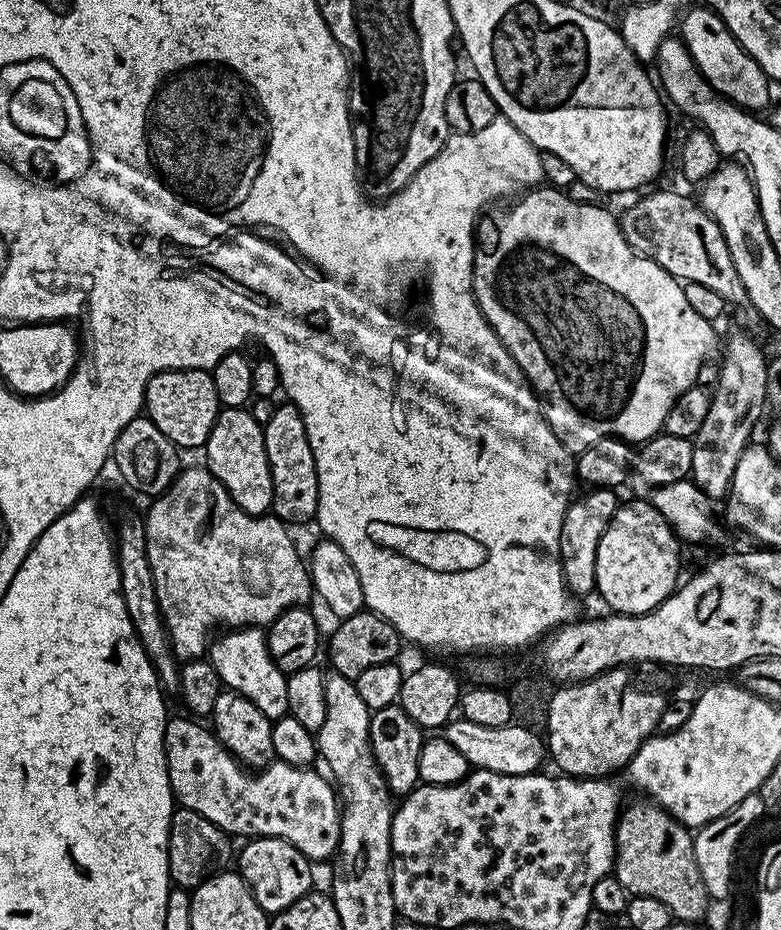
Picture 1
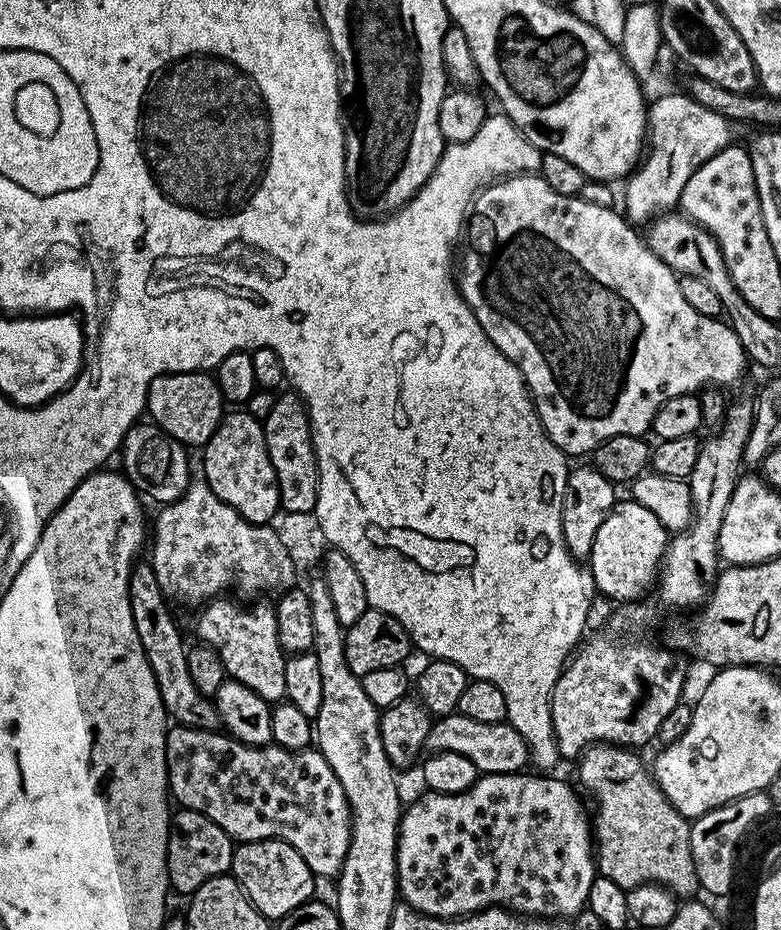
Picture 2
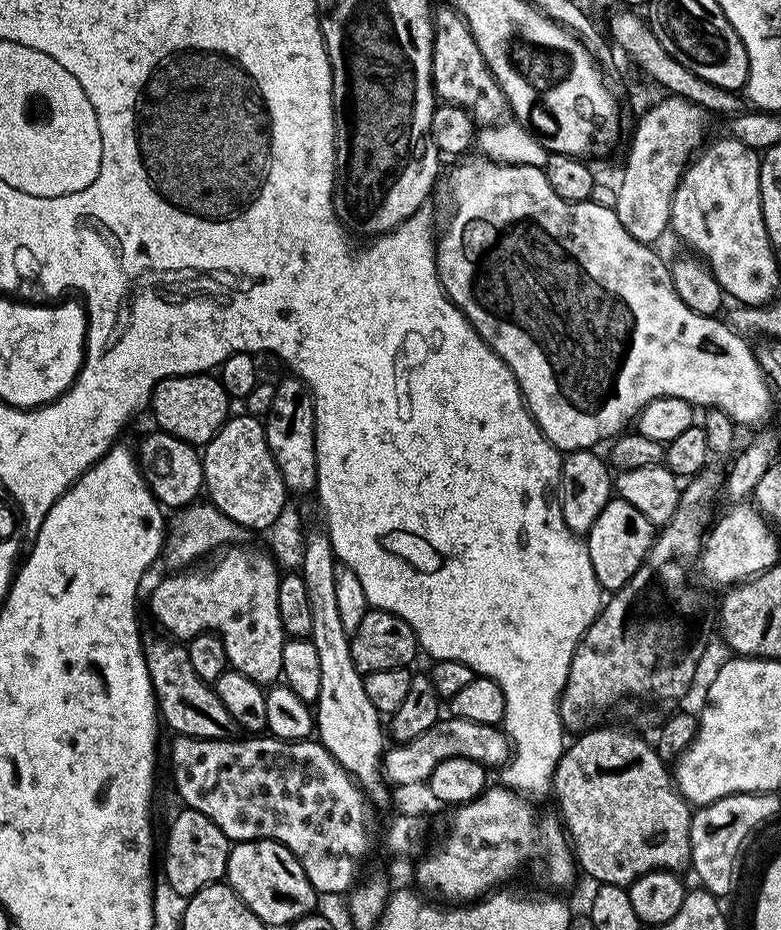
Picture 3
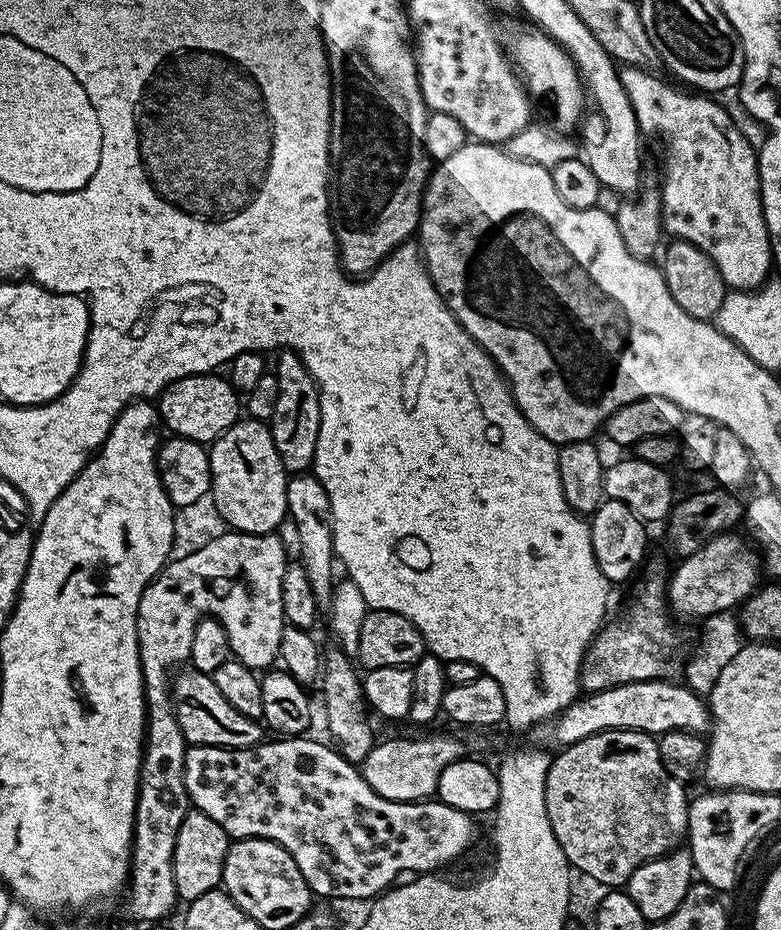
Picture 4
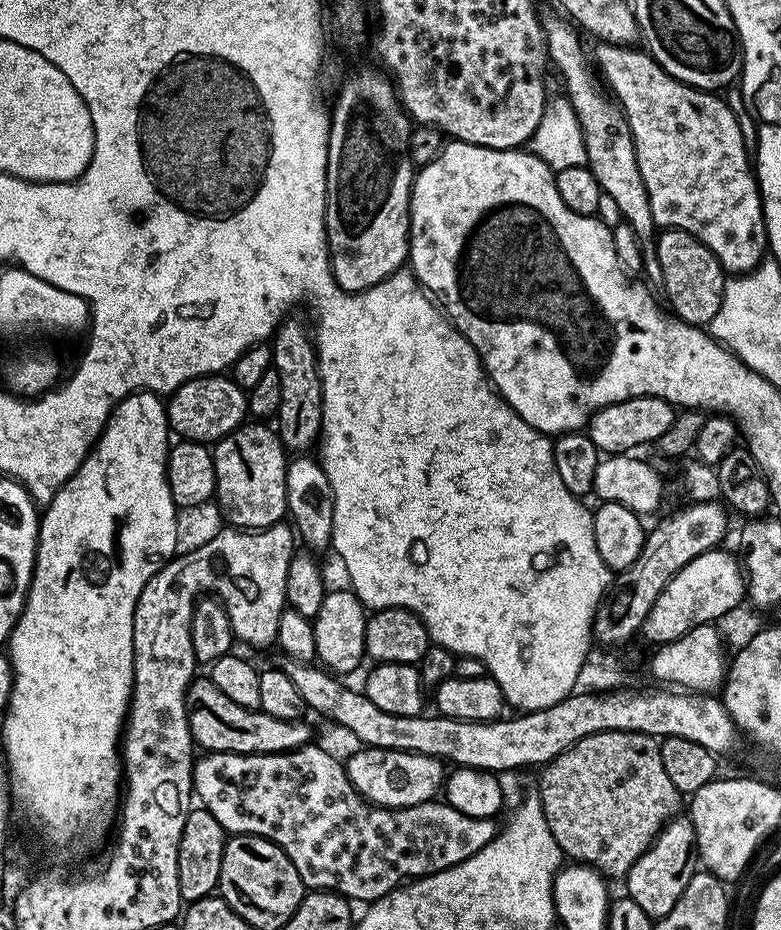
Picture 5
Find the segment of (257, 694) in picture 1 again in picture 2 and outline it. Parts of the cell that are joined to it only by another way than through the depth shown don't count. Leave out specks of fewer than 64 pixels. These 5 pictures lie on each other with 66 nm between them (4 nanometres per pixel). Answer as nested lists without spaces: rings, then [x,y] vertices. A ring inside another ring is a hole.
[[[217,598],[203,609],[196,628],[201,632],[201,637],[220,636],[218,648],[221,653],[228,652],[252,652],[252,660],[248,656],[236,656],[229,659],[226,664],[227,671],[232,674],[244,674],[252,668],[250,683],[254,694],[258,698],[269,702],[280,702],[286,697],[286,666],[284,665],[286,653],[278,642],[278,622],[276,621],[276,609],[271,603],[256,604],[252,612],[248,608],[239,608],[228,598]]]

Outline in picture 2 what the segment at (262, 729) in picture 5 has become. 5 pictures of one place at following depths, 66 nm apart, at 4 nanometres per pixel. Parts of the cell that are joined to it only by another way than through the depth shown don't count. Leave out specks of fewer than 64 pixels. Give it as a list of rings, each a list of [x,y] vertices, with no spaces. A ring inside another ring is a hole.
[[[137,562],[132,565],[128,597],[130,614],[134,618],[134,630],[138,630],[138,642],[142,642],[146,662],[150,662],[150,670],[154,674],[154,682],[158,686],[164,711],[176,724],[211,732],[217,731],[221,727],[220,715],[215,703],[201,694],[190,679],[190,666],[186,666],[188,648],[186,643],[184,644],[184,636],[180,633],[171,610],[168,609],[170,601],[164,595],[162,586],[158,586],[158,578],[154,574],[151,563]]]

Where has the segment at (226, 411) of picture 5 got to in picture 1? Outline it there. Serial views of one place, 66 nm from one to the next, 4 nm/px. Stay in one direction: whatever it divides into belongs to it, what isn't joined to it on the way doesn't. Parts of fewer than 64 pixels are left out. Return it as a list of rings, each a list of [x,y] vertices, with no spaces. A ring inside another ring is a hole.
[[[174,368],[170,372],[160,372],[144,387],[143,411],[181,450],[203,449],[210,438],[210,430],[214,430],[221,407],[212,373],[202,368]]]

